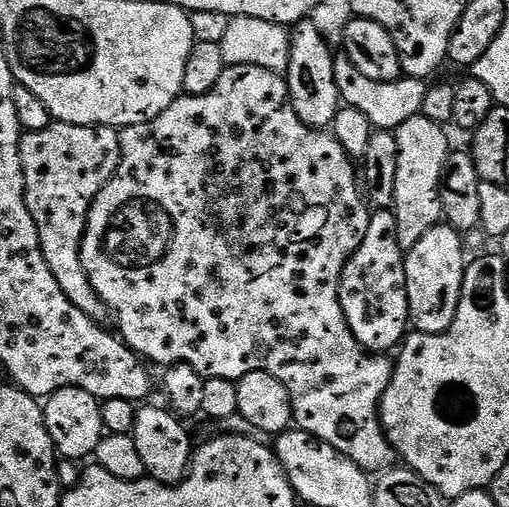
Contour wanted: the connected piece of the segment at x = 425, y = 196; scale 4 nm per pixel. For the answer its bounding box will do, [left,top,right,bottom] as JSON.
[393,116,452,251]

